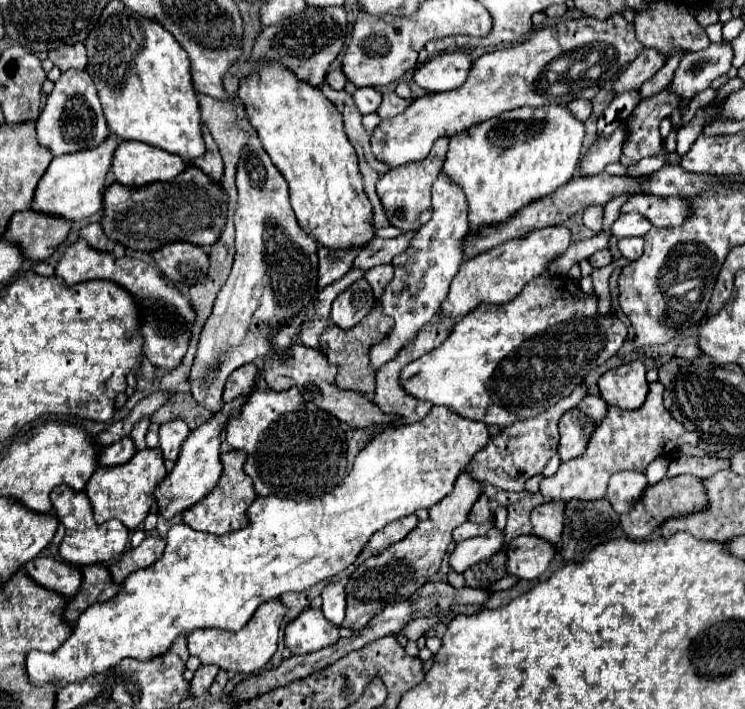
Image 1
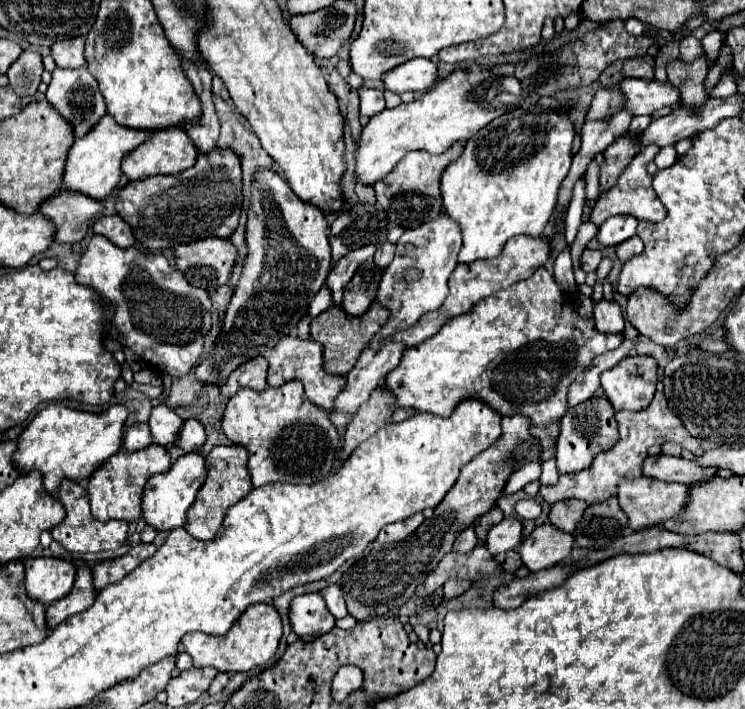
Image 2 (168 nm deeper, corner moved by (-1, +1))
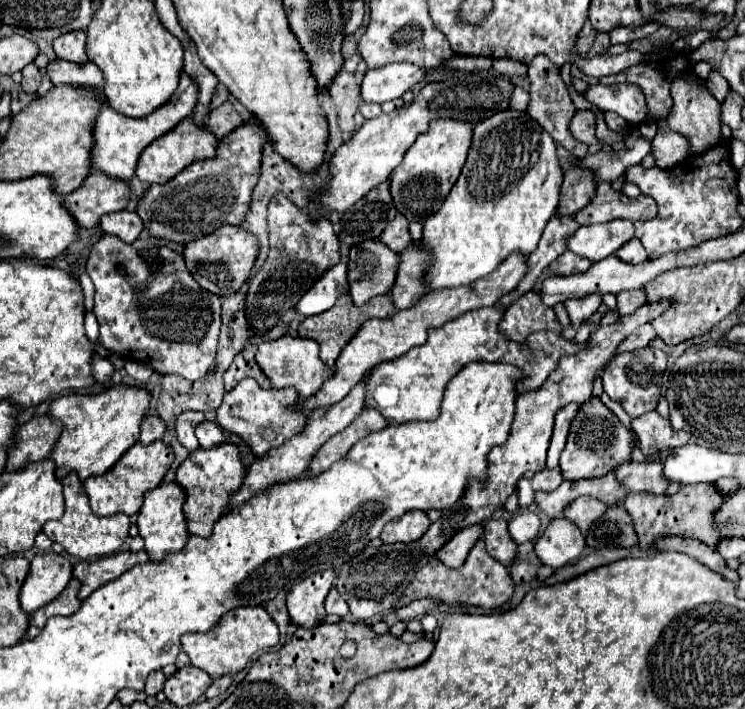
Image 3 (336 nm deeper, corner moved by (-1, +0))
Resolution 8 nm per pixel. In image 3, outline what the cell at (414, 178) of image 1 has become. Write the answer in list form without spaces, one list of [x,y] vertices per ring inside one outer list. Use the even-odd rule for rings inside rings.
[[[438,119],[430,123],[428,133],[420,135],[416,143],[406,151],[404,161],[400,167],[396,167],[390,175],[390,193],[392,201],[410,223],[428,219],[428,215],[436,213],[440,205],[444,203],[448,191],[456,183],[460,169],[464,165],[464,159],[468,155],[468,147],[472,141],[472,123],[464,121],[450,121],[450,119]]]

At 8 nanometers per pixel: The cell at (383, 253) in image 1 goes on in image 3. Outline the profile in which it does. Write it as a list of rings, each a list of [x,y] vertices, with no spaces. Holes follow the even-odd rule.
[[[348,255],[340,257],[340,263],[336,267],[330,267],[314,285],[312,289],[300,299],[296,305],[296,311],[302,313],[304,317],[318,315],[322,311],[328,311],[338,297],[348,295]]]

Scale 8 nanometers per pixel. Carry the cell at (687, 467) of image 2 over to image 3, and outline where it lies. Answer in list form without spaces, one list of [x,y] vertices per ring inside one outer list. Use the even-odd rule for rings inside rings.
[[[652,461],[652,463],[622,463],[616,469],[616,479],[624,481],[624,487],[628,491],[648,491],[648,493],[666,493],[670,481],[664,475],[664,463]]]

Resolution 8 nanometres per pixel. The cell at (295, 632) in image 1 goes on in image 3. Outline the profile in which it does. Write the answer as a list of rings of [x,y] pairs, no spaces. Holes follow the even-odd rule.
[[[328,569],[322,573],[314,573],[306,581],[292,587],[292,591],[288,593],[288,615],[296,627],[310,629],[324,623],[326,619],[324,599],[334,579],[336,573]]]

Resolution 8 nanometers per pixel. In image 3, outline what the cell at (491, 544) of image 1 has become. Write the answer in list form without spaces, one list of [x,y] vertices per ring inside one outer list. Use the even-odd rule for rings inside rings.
[[[524,511],[524,513],[516,513],[510,521],[508,521],[508,535],[514,543],[526,543],[526,541],[534,541],[540,529],[540,519],[538,515]]]

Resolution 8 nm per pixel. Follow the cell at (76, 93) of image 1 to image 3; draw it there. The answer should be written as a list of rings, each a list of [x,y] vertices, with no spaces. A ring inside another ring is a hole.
[[[54,59],[46,67],[52,85],[74,85],[74,87],[84,87],[84,89],[94,89],[96,93],[102,91],[102,75],[100,69],[94,63],[84,63],[76,65],[72,61],[60,61]]]

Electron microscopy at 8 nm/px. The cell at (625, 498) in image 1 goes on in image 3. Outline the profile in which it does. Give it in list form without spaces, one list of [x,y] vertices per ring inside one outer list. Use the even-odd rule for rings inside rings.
[[[698,483],[698,485],[684,485],[674,495],[654,495],[654,493],[628,493],[624,507],[630,513],[634,521],[634,529],[638,535],[638,545],[642,553],[648,551],[652,545],[652,539],[656,535],[680,535],[680,537],[694,537],[702,543],[716,545],[718,533],[714,525],[714,513],[718,511],[722,503],[722,495],[718,489],[710,483]]]

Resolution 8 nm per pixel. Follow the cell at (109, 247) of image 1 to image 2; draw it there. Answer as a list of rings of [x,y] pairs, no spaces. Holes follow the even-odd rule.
[[[104,216],[94,222],[92,230],[100,236],[106,236],[110,242],[114,242],[120,248],[130,248],[136,242],[132,228],[120,216]]]

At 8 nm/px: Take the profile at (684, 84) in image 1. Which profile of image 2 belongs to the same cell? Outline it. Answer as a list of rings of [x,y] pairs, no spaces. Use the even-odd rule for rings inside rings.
[[[626,78],[618,84],[620,94],[624,96],[624,106],[632,116],[642,116],[642,114],[652,114],[654,110],[660,110],[664,106],[674,106],[680,100],[678,90],[666,82],[660,84],[656,80],[636,80],[636,78]]]

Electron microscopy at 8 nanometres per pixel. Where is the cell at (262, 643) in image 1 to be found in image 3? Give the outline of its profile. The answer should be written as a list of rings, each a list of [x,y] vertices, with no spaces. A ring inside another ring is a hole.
[[[260,605],[228,611],[228,615],[220,619],[220,627],[216,627],[214,631],[182,635],[184,651],[188,653],[190,663],[206,671],[210,677],[222,677],[228,673],[242,671],[256,651],[264,651],[278,645],[278,639],[280,639],[280,633],[278,633],[276,621]]]

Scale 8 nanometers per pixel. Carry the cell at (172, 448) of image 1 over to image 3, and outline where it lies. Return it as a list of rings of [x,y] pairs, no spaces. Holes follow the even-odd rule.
[[[202,421],[196,425],[196,437],[200,441],[200,447],[204,449],[210,449],[210,447],[216,447],[224,441],[226,433],[212,421]]]

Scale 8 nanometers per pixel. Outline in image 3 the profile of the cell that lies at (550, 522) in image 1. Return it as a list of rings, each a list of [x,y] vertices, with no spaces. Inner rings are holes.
[[[578,497],[572,505],[568,505],[564,509],[564,517],[568,521],[572,521],[582,533],[588,531],[588,527],[592,525],[592,521],[596,521],[600,517],[600,513],[604,513],[608,509],[608,505],[600,503],[598,499],[592,497]]]

